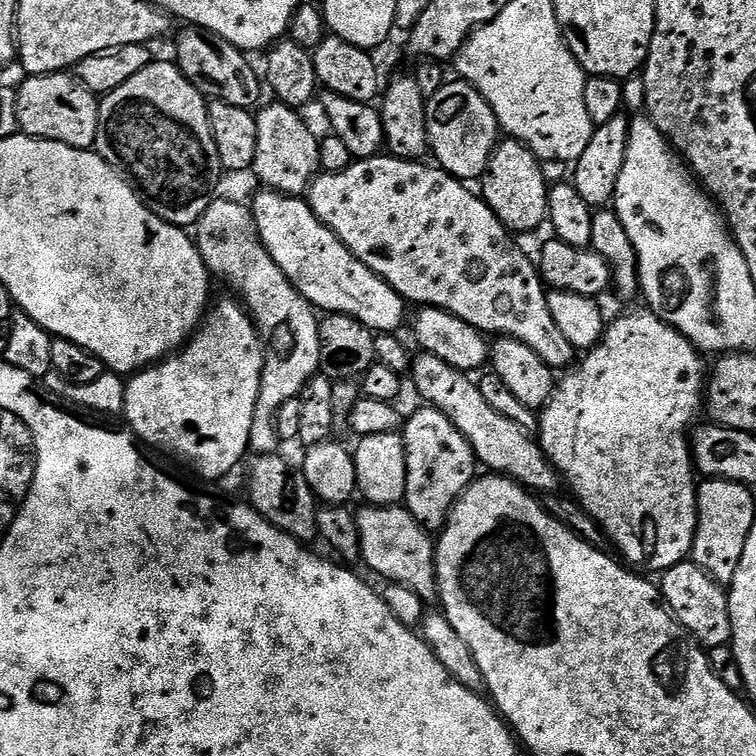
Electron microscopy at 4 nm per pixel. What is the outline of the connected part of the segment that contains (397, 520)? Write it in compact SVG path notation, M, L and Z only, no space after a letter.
M364 506L361 512L355 513L356 525L360 531L360 554L362 564L365 564L372 572L381 576L381 581L401 584L408 590L414 590L418 598L426 602L437 599L438 589L436 586L436 545L427 528L424 528L403 506L390 508L378 508L375 506Z

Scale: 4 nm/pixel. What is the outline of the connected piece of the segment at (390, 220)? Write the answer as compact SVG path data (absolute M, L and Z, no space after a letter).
M391 154L372 156L369 160L356 160L351 166L341 172L324 172L317 175L312 182L311 188L306 193L306 203L312 208L313 214L319 218L321 223L328 227L358 259L364 262L374 274L384 279L398 295L403 296L408 302L411 302L413 305L416 303L416 306L446 310L450 314L462 318L462 322L470 322L470 326L474 326L489 337L499 338L508 336L512 340L522 342L526 346L530 346L530 350L534 350L538 354L538 358L542 358L542 362L546 362L548 368L553 370L563 369L565 367L564 351L566 351L569 345L566 342L566 334L562 334L562 330L558 330L558 322L554 322L554 314L550 314L548 292L540 275L537 261L533 257L531 260L516 245L517 237L505 228L504 224L494 214L494 210L490 210L490 206L483 198L477 195L477 193L475 196L468 189L471 187L465 181L456 179L455 176L451 176L449 172L445 172L439 166L424 163L428 162L400 160Z

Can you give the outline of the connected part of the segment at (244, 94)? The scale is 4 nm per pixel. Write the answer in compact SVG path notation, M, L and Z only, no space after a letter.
M195 26L181 28L184 29L176 36L174 57L174 63L180 69L180 73L209 101L221 100L230 106L255 109L261 103L262 80L257 69L256 72L252 69L252 64L248 61L251 59L230 42L226 42L226 38L210 30Z

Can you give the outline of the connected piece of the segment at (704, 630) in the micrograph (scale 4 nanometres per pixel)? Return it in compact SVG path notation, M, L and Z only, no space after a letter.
M691 558L682 561L680 564L670 566L665 570L658 580L660 596L664 600L668 611L679 624L691 634L693 640L705 649L711 650L728 644L732 638L732 619L730 618L730 606L728 605L728 593L725 585L719 584L709 572L702 566L695 564Z

